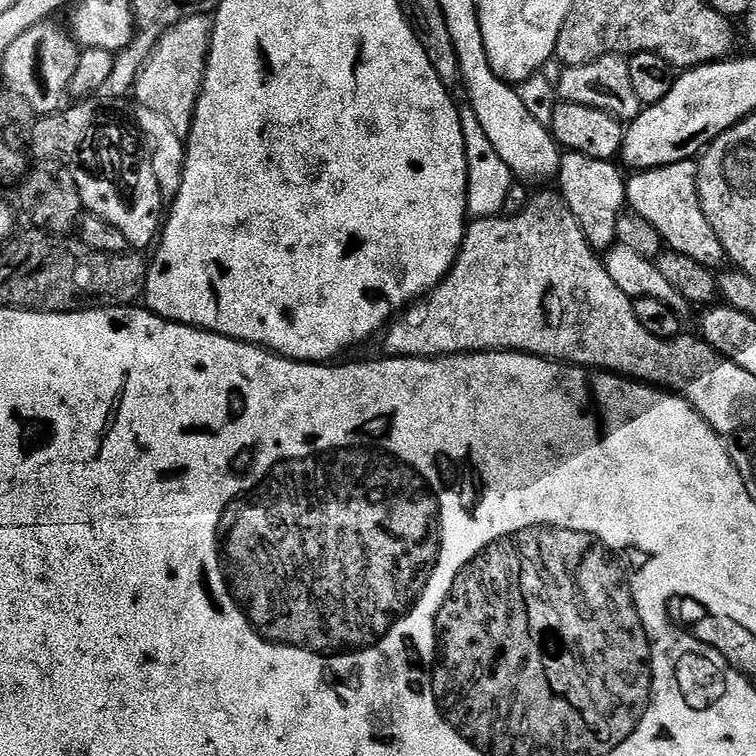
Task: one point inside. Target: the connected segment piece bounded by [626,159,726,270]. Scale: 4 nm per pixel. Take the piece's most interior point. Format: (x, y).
(667, 197)

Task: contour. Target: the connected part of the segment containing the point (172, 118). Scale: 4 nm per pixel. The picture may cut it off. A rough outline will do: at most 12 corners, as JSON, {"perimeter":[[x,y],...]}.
{"perimeter":[[188,16],[138,74],[136,104],[187,137],[213,17]]}

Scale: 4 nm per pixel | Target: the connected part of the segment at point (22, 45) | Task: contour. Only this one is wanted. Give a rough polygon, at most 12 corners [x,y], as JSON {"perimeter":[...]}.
{"perimeter":[[56,22],[2,58],[5,86],[36,114],[65,103],[82,49]]}

